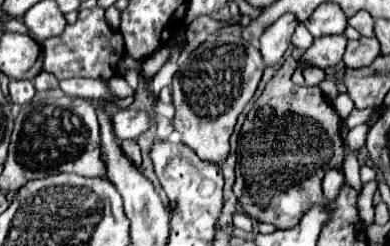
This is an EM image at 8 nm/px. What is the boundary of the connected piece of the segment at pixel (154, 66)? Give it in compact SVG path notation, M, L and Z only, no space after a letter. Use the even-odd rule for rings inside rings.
M165 45L165 47L161 47L157 53L153 53L149 59L143 61L141 73L145 73L145 75L151 79L151 77L161 69L161 65L167 61L167 57L169 57L169 47Z

